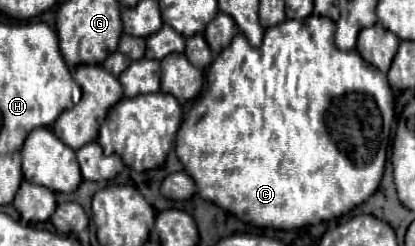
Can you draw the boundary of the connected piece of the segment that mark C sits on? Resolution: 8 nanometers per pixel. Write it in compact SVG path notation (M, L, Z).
M308 16L304 20L284 20L264 32L264 40L260 48L252 48L246 36L238 34L232 38L232 44L220 52L209 67L206 84L202 95L194 105L178 130L175 150L184 170L194 178L198 194L204 200L214 202L236 218L250 222L260 228L276 228L276 230L294 230L308 224L320 224L342 214L348 214L354 206L362 204L368 196L372 196L380 184L386 164L386 150L390 142L390 128L394 122L394 96L386 74L372 64L364 62L356 50L340 52L334 46L334 22L324 16Z

